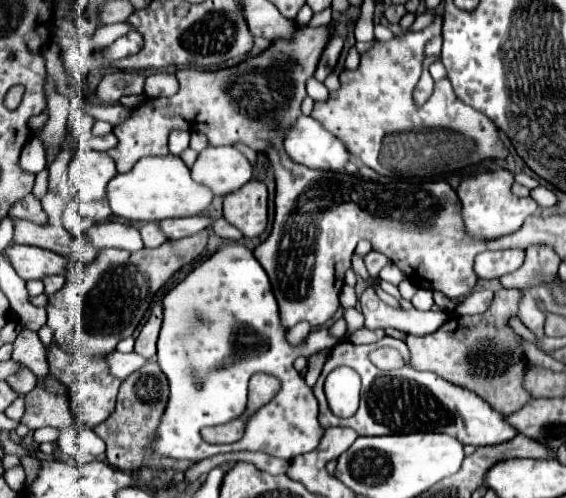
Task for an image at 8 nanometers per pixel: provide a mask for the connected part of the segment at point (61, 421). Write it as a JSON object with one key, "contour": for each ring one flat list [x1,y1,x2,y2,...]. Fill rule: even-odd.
{"contour":[[37,387,25,395,25,401,27,407,21,423,27,425,31,431,47,425,55,429,79,429,77,423,73,423,73,415,69,415,69,403,65,395,51,395,45,391,45,387]]}

